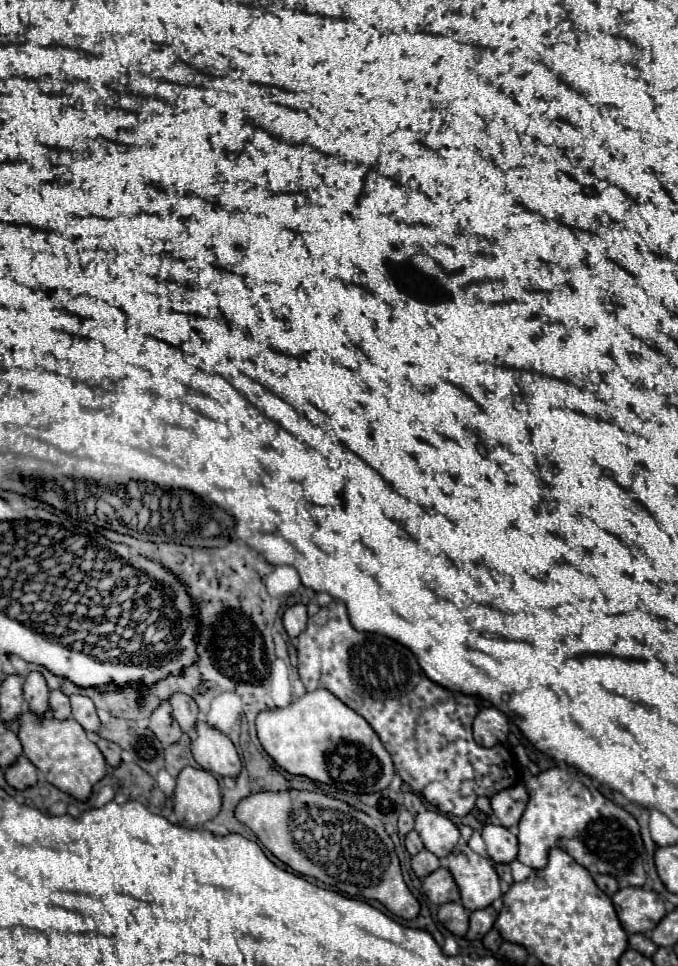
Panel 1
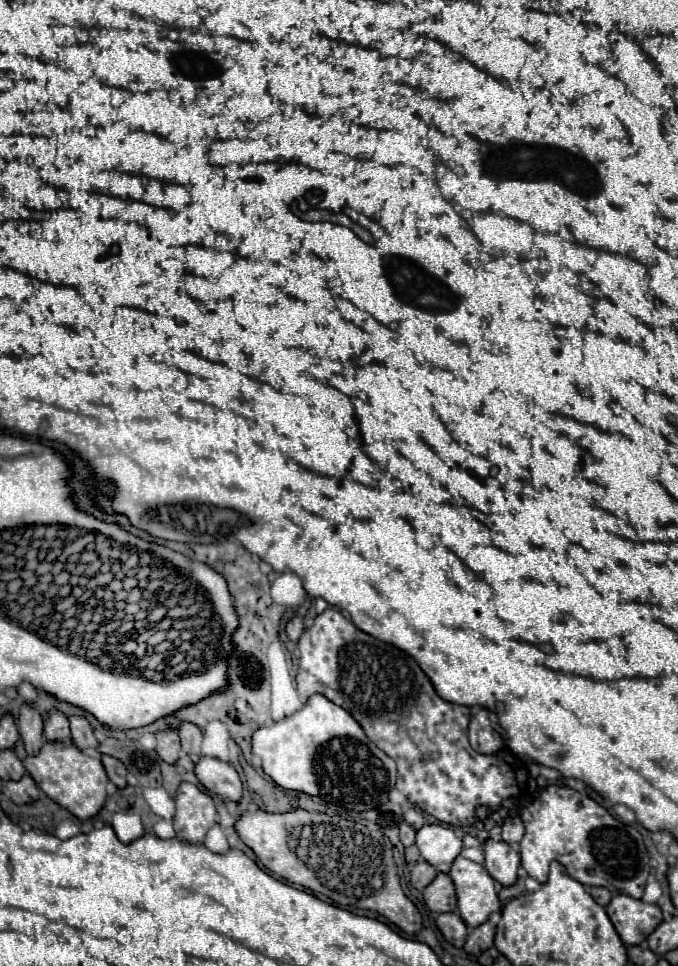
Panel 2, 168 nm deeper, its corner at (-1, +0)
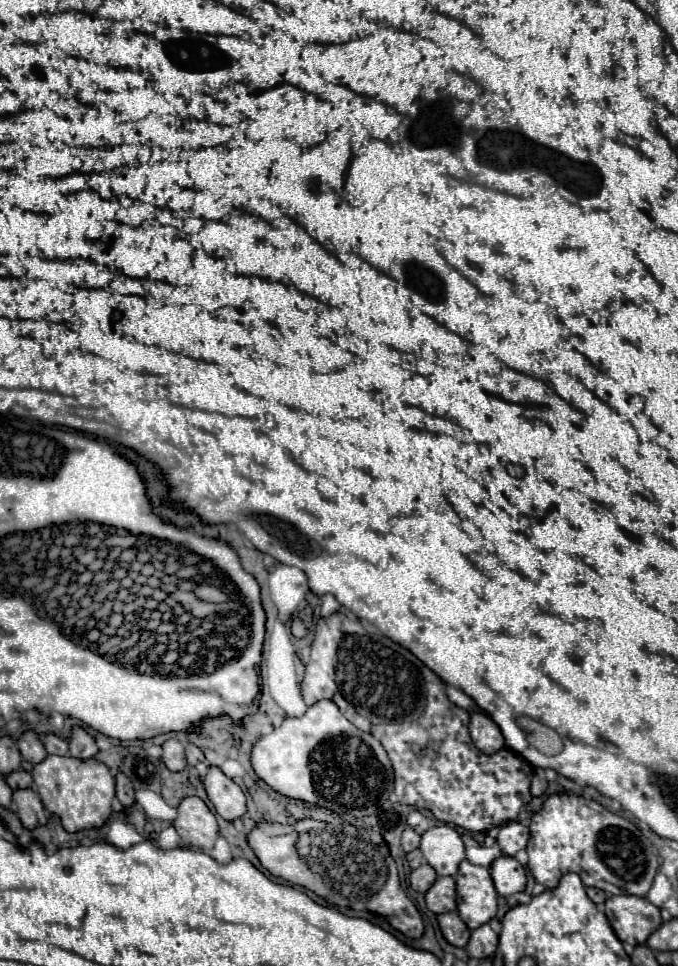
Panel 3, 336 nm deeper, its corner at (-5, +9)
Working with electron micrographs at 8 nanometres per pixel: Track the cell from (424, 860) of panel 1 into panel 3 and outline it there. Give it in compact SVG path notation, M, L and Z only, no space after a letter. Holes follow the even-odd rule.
M423 863L419 869L415 869L415 871L411 873L409 885L411 885L411 889L415 889L417 893L427 893L427 889L435 883L435 879L437 879L437 875L435 875L433 867L427 865L427 863Z

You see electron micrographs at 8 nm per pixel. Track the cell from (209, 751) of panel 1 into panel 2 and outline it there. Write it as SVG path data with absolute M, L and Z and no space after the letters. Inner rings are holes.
M201 756L199 762L195 764L195 776L211 794L219 794L223 800L239 802L241 780L231 762L223 762L211 756Z

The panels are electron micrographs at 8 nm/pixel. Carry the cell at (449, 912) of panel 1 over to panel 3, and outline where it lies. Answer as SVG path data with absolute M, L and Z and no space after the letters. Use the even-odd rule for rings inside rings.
M443 913L437 917L439 921L439 929L443 933L443 937L455 945L455 947L465 947L469 941L471 931L467 929L467 925L461 921L461 917L457 913Z

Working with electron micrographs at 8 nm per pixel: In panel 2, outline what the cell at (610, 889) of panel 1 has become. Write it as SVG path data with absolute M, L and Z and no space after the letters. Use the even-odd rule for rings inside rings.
M589 886L587 892L589 892L589 894L591 894L591 896L601 904L601 906L607 906L609 900L611 900L611 892L605 890L603 886Z

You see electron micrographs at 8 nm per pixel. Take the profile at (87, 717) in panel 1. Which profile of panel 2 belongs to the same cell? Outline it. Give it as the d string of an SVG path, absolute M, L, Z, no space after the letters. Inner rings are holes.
M71 716L69 722L71 722L71 738L81 750L97 748L99 742L97 742L97 738L93 734L93 728L91 728L91 724L85 716Z

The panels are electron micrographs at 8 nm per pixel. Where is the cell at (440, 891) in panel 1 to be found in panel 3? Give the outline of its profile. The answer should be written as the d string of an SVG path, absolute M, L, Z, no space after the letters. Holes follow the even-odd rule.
M439 877L433 883L433 887L425 893L427 909L437 915L455 911L457 909L455 899L457 899L457 895L455 895L455 879L453 877Z

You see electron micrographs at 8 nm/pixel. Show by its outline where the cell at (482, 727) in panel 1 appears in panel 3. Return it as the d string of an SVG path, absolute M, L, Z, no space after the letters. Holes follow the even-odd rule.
M475 711L471 715L469 733L471 733L471 739L473 739L475 747L479 751L483 751L485 755L493 755L499 749L503 749L503 745L505 745L503 733L497 727L497 723L491 717L487 717L485 713L481 713L481 711Z

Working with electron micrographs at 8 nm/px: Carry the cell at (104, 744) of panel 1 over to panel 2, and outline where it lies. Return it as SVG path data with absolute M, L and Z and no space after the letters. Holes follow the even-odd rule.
M101 754L101 762L105 766L105 772L109 776L109 780L117 786L117 788L123 788L127 782L125 782L125 764L119 760L119 758L113 758L113 756L107 756L107 754Z

